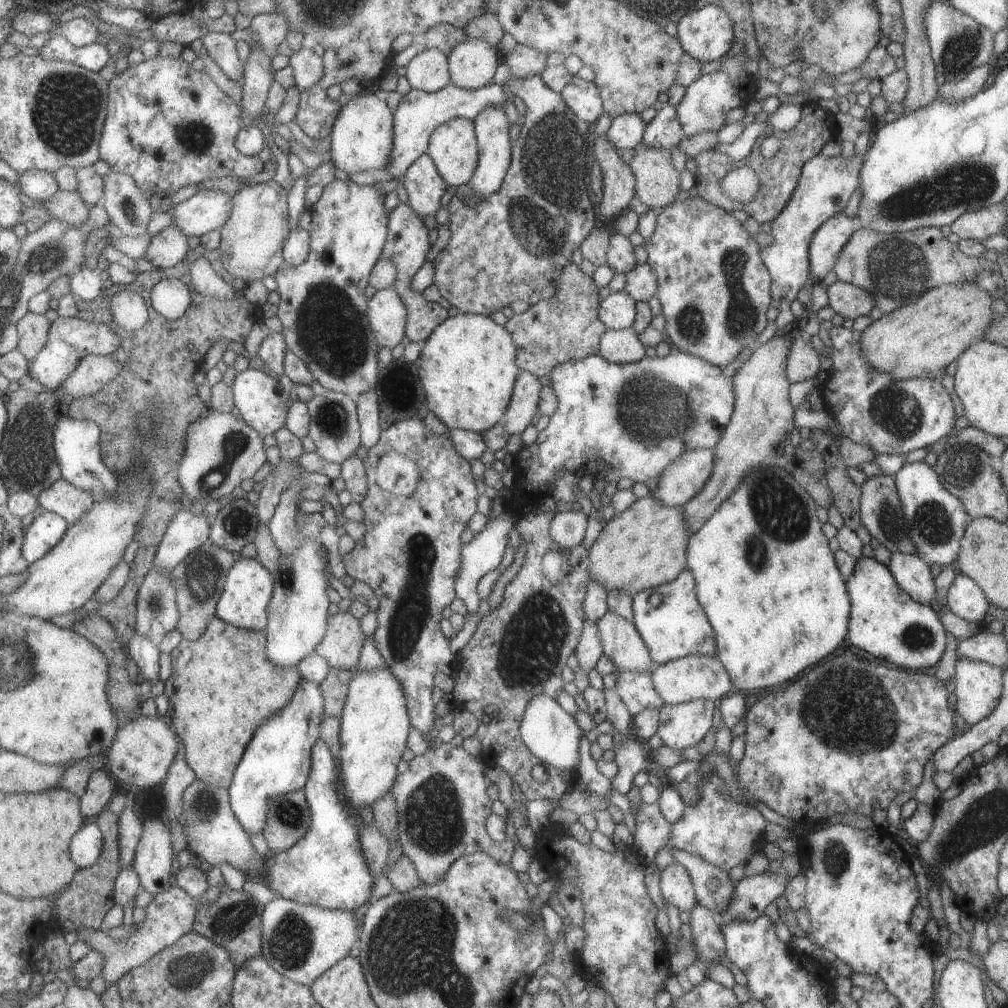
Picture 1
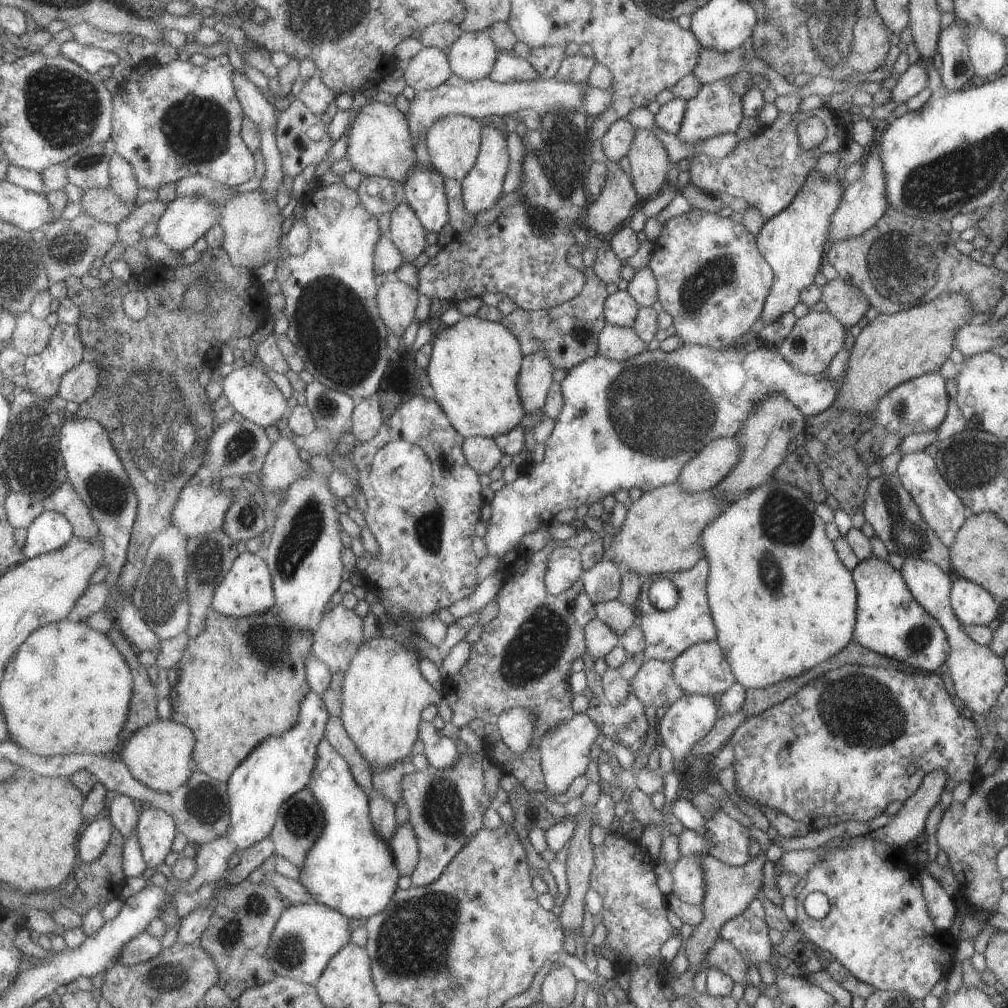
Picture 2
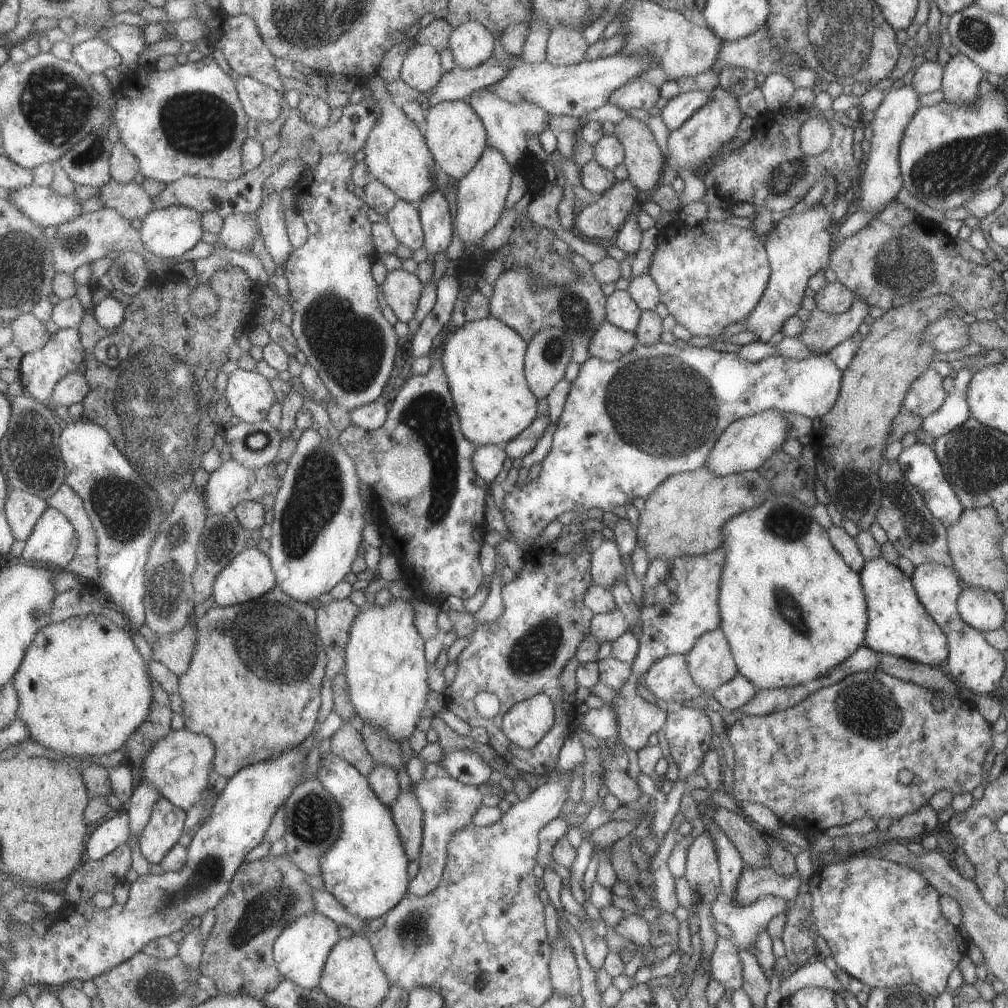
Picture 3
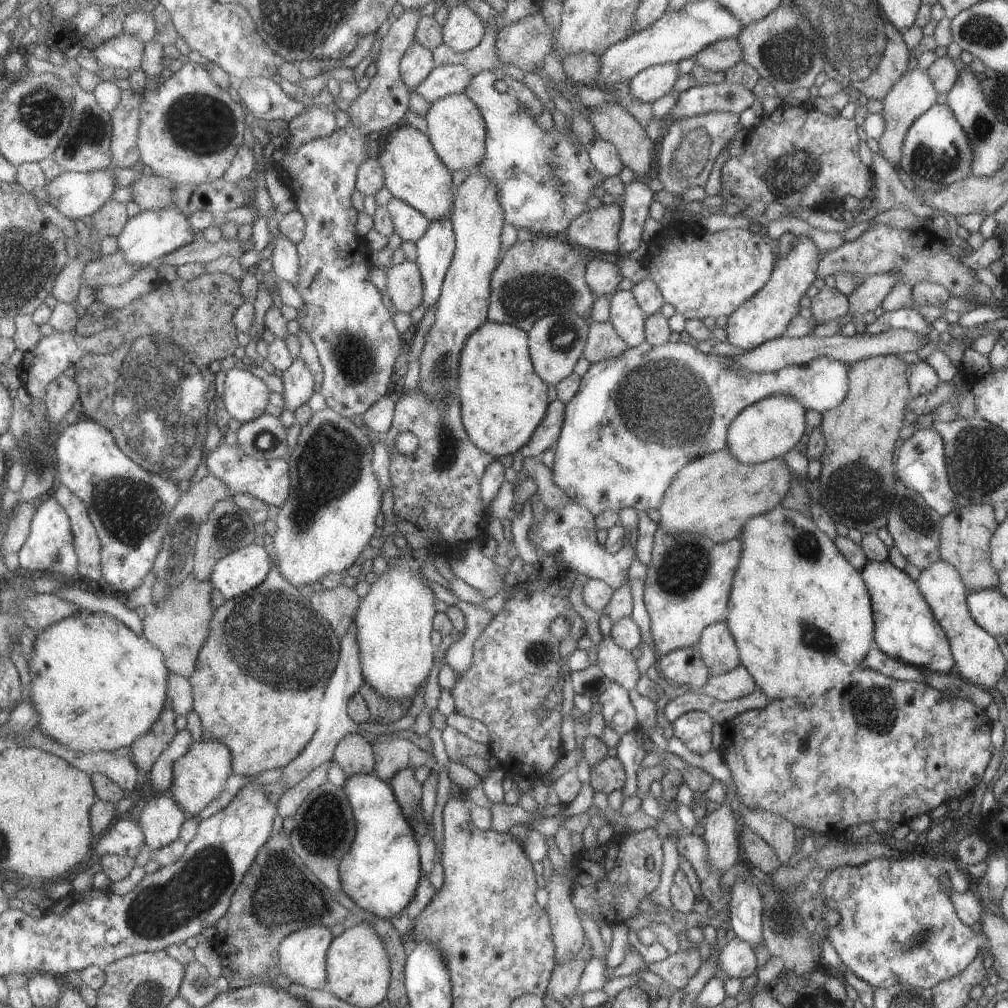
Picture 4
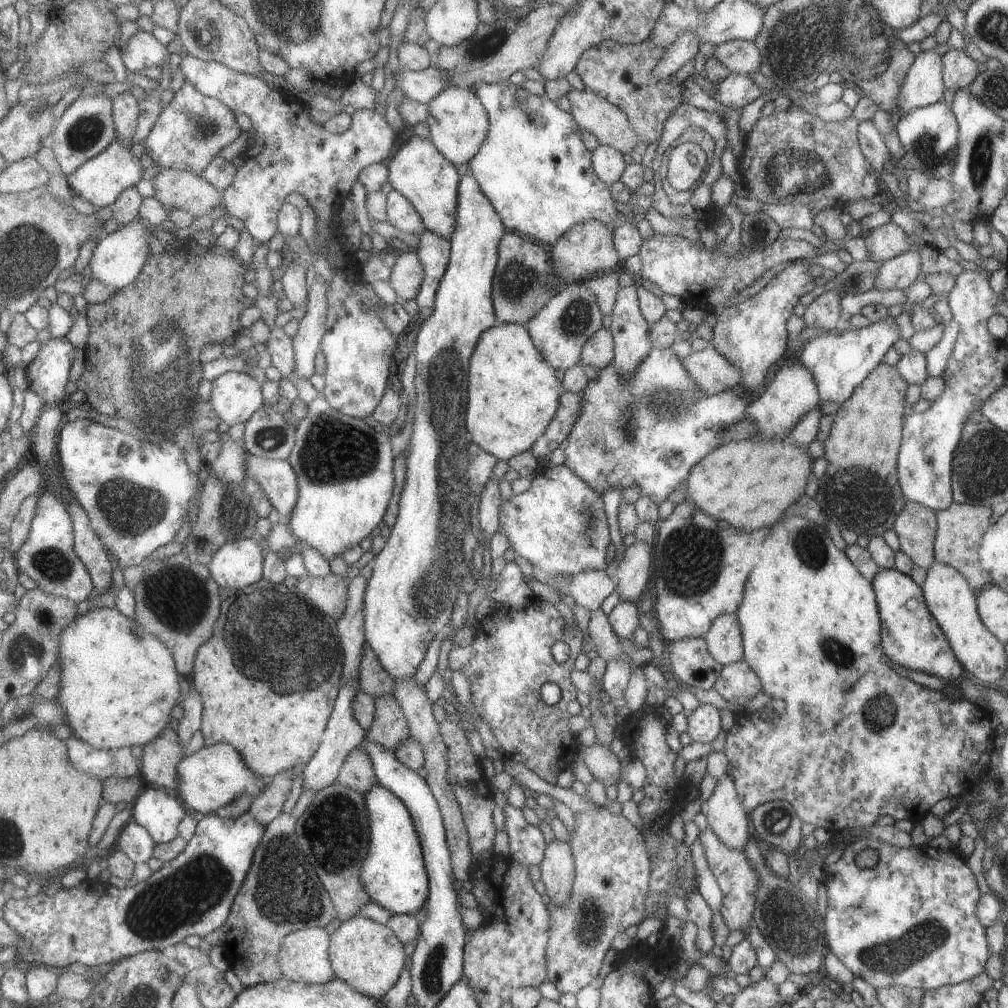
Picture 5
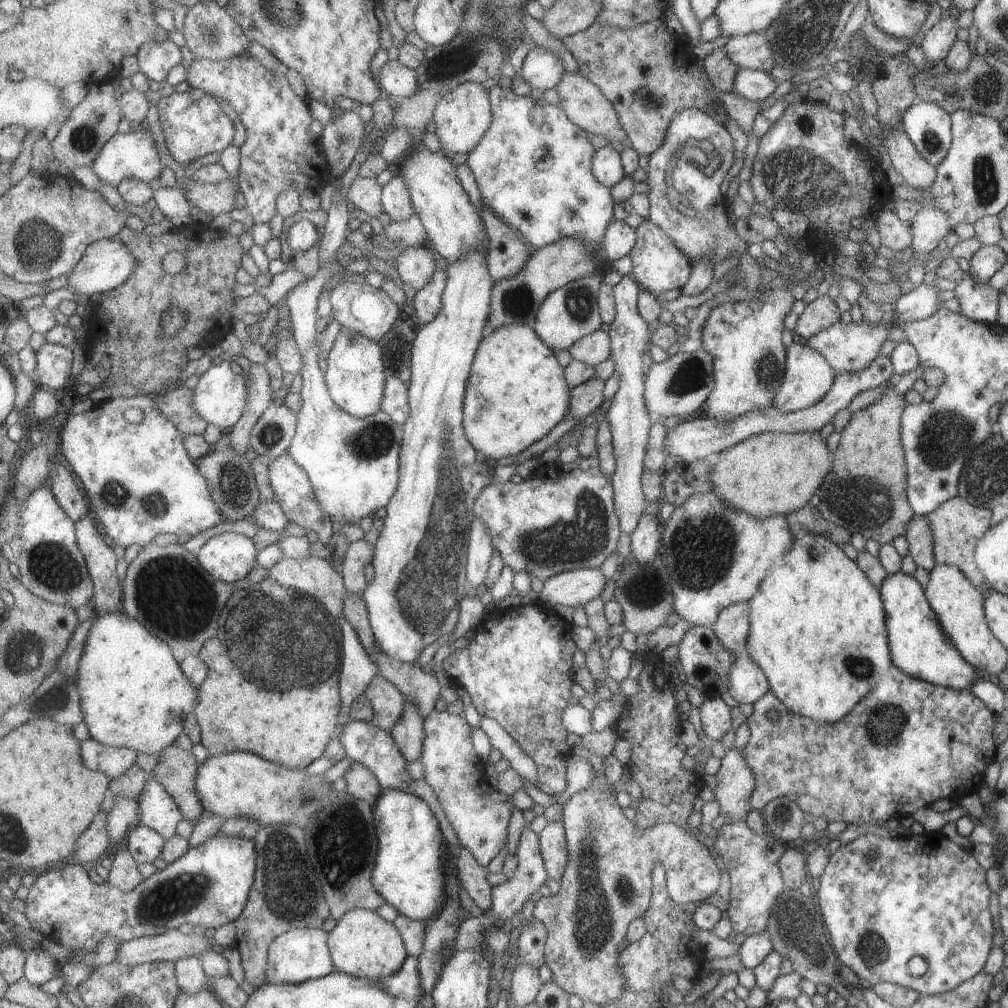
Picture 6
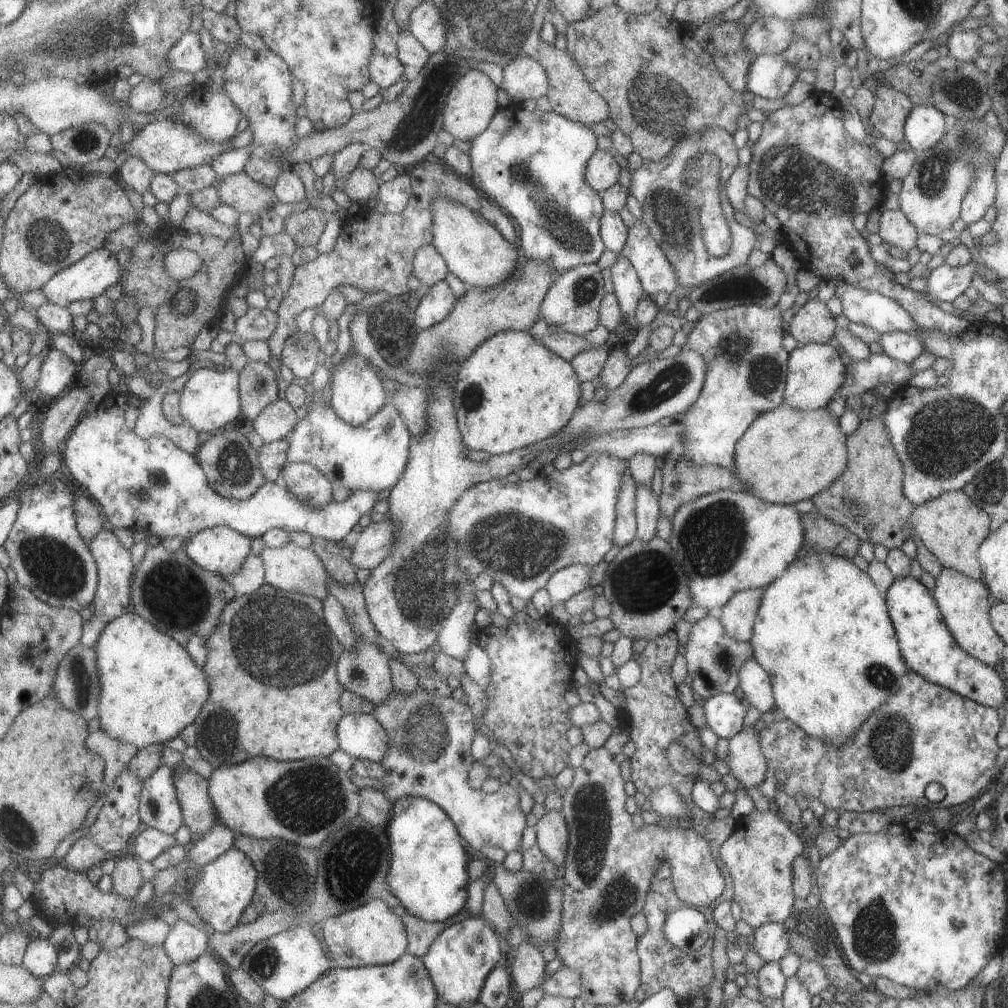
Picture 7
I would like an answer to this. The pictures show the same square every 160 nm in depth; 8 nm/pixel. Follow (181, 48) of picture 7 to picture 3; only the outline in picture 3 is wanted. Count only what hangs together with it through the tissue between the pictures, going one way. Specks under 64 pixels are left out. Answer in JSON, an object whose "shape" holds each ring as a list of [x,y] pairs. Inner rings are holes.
{"shape":[[[93,37],[73,46],[72,59],[88,73],[102,73],[123,64],[122,54],[105,40]]]}

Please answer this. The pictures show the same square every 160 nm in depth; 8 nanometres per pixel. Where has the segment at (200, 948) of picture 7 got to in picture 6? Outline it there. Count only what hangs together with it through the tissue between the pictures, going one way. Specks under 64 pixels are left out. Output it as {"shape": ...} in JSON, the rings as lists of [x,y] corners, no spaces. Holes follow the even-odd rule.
{"shape":[[[198,955],[183,956],[175,966],[180,990],[189,996],[199,994],[210,980]]]}

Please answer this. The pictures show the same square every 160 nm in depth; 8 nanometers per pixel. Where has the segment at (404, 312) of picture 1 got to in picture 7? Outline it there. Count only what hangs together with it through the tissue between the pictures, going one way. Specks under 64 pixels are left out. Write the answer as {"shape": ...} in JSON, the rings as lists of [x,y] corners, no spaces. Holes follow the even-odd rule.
{"shape":[[[433,245],[423,246],[415,256],[414,276],[430,288],[443,282],[451,272],[443,254]]]}

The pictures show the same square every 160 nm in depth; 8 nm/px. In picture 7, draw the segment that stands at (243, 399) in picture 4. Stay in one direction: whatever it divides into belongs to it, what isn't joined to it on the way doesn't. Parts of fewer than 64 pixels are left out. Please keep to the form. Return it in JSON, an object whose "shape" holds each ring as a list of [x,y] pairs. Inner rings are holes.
{"shape":[[[200,364],[191,372],[183,386],[180,413],[187,424],[193,426],[197,432],[215,433],[219,428],[227,428],[237,422],[243,412],[243,402],[240,394],[240,372],[235,368],[226,368],[217,372],[211,365]]]}

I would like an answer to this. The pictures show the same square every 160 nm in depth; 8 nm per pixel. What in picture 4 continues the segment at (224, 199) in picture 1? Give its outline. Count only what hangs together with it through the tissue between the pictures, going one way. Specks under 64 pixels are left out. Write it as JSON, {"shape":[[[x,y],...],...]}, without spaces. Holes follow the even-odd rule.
{"shape":[[[177,206],[169,208],[169,210],[141,210],[138,215],[130,219],[130,222],[127,222],[123,232],[116,238],[116,252],[123,252],[127,256],[127,260],[133,264],[144,267],[151,265],[154,260],[159,260],[175,250],[195,242],[197,232],[191,226],[187,216]]]}

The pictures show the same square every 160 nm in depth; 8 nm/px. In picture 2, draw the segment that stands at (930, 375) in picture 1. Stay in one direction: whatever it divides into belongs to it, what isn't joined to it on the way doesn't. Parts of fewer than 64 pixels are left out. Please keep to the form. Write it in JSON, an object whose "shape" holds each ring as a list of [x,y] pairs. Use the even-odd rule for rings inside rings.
{"shape":[[[958,292],[941,293],[921,306],[914,306],[890,315],[879,313],[860,330],[854,338],[853,346],[848,350],[850,353],[846,365],[847,374],[838,397],[822,413],[813,417],[804,417],[804,429],[801,432],[804,436],[802,446],[806,448],[809,458],[818,468],[826,493],[837,500],[838,508],[847,514],[854,529],[858,529],[865,522],[862,504],[869,480],[865,473],[867,466],[859,460],[854,451],[857,437],[865,431],[865,428],[860,428],[860,414],[871,414],[875,410],[877,399],[899,383],[922,374],[937,373],[941,364],[948,359],[949,353],[955,349],[955,331],[969,324],[972,316],[972,302],[965,293]]]}

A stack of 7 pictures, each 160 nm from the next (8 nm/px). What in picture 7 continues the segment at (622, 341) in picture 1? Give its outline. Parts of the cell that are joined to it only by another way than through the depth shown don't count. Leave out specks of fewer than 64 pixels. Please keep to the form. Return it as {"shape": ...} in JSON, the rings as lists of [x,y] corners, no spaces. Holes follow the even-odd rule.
{"shape":[[[545,320],[535,322],[527,332],[533,334],[543,346],[553,350],[555,355],[566,359],[567,362],[570,362],[575,354],[579,354],[579,352],[583,352],[583,350],[587,350],[587,348],[592,346],[583,338],[583,335],[573,335],[560,330],[550,330],[549,324]]]}

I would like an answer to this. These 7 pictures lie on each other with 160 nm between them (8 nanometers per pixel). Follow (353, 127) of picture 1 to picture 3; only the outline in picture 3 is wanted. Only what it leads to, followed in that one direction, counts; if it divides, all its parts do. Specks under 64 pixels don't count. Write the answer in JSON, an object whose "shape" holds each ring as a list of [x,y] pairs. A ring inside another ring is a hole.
{"shape":[[[379,73],[365,77],[364,85],[371,88],[372,96],[377,99],[381,109],[380,117],[363,148],[364,161],[368,164],[370,173],[389,186],[401,199],[418,204],[422,198],[438,188],[433,179],[437,164],[426,135],[421,134],[418,122],[407,116],[402,107],[395,105],[395,96],[383,86],[383,78]]]}

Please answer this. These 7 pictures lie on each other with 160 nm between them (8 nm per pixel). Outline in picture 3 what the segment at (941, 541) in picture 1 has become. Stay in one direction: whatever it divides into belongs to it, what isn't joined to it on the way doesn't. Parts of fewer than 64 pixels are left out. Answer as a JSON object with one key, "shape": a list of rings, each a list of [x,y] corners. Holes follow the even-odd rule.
{"shape":[[[915,441],[912,446],[901,449],[896,460],[900,466],[902,475],[912,484],[924,498],[924,503],[929,512],[942,525],[947,528],[957,522],[959,515],[963,512],[962,504],[953,492],[952,486],[947,482],[944,472],[941,470],[940,462],[937,460],[934,450],[921,442]]]}

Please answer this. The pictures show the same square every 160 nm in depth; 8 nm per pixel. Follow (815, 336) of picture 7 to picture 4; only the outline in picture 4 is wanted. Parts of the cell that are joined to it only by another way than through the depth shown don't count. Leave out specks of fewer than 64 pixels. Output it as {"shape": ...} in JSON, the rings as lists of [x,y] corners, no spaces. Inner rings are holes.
{"shape":[[[823,287],[810,300],[809,310],[817,324],[831,321],[849,312],[847,298],[835,288]]]}

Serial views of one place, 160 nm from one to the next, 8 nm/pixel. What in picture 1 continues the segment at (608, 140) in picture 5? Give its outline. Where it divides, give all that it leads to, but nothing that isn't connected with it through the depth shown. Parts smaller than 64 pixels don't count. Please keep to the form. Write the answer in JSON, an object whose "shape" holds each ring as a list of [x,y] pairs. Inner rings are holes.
{"shape":[[[640,144],[629,161],[635,195],[649,208],[663,208],[675,202],[679,173],[671,164],[670,150]]]}

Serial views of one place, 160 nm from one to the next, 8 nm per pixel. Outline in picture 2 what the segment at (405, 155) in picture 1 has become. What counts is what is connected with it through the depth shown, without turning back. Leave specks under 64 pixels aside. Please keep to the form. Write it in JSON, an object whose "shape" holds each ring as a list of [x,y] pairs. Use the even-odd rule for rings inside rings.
{"shape":[[[453,73],[453,76],[441,86],[423,92],[417,91],[410,100],[410,109],[406,117],[414,143],[417,144],[421,140],[421,136],[427,138],[430,128],[435,123],[453,115],[463,115],[483,122],[484,119],[491,116],[515,115],[523,108],[536,110],[540,115],[554,112],[555,109],[583,111],[582,92],[587,85],[589,85],[587,80],[583,83],[564,83],[557,79],[546,79],[541,76],[534,81],[517,81],[507,84],[495,82],[489,77],[472,83]]]}

